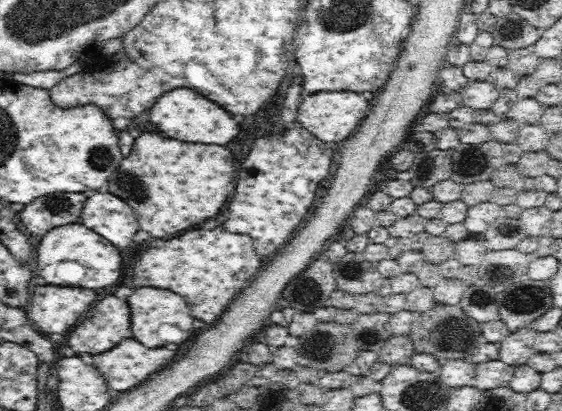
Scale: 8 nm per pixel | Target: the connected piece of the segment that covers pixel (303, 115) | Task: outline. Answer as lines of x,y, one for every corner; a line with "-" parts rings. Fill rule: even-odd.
319,92
313,96
303,96
303,104
299,108
298,121
319,140
323,142
339,142
355,132
359,122
365,118
367,100
363,94
355,92

